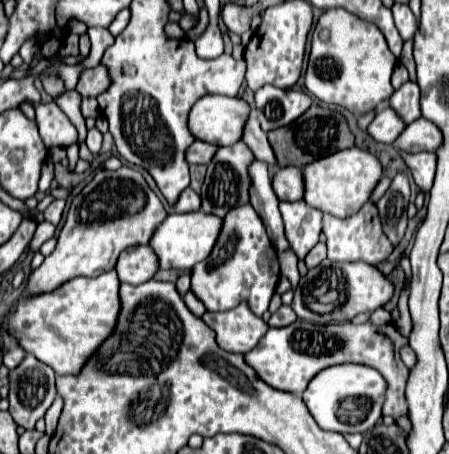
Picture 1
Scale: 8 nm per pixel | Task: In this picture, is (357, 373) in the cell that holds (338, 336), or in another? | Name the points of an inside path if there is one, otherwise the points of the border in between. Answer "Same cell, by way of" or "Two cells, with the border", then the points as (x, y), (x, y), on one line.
Two cells, with the border (302, 397), (309, 382), (321, 370), (337, 364), (364, 364), (377, 370), (385, 379), (386, 392), (382, 415)

